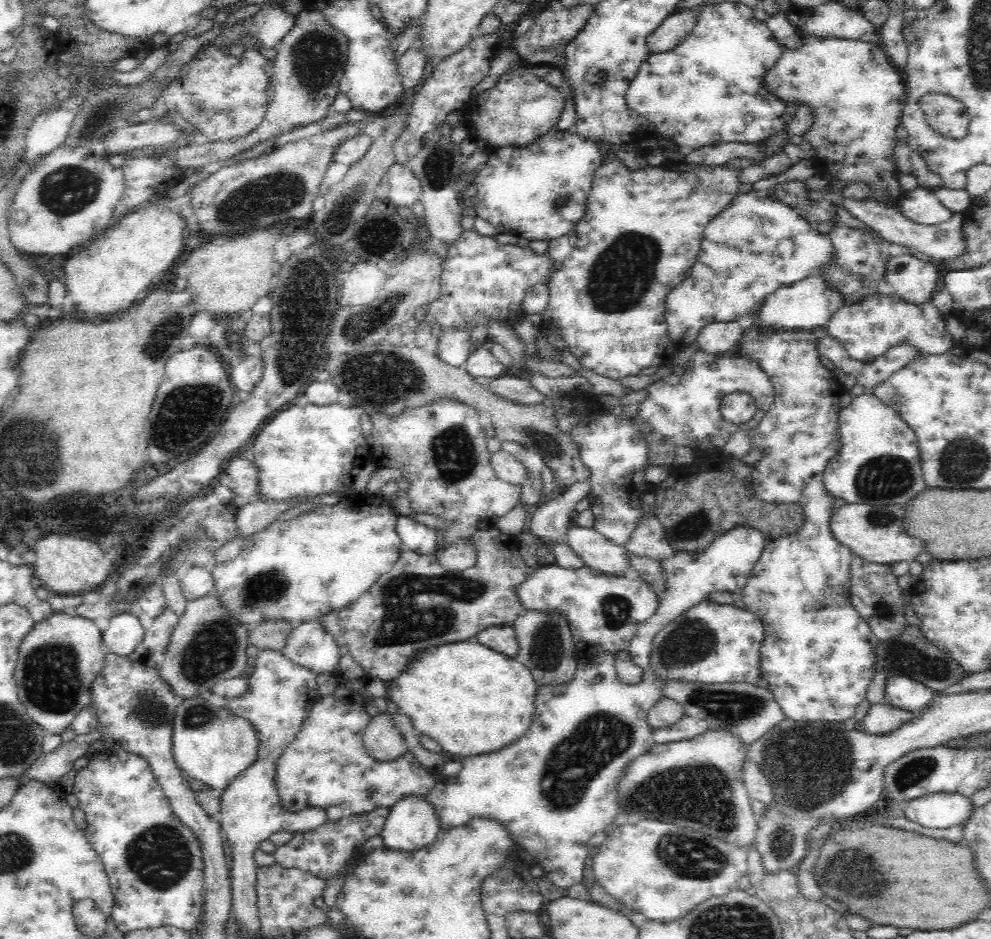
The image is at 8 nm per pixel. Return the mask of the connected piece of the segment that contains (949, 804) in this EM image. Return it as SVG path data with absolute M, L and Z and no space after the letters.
M956 791L928 793L903 803L905 825L916 824L922 828L948 828L960 824L972 814L970 799Z

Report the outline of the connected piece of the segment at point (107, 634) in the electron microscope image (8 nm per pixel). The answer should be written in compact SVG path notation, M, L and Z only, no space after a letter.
M129 613L114 616L102 635L106 652L116 656L130 656L144 638L146 624Z

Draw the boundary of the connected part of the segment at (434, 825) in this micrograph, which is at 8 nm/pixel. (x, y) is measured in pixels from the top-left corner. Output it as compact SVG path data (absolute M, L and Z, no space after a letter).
M408 796L391 808L380 834L383 847L400 853L417 853L437 839L438 819L425 798Z

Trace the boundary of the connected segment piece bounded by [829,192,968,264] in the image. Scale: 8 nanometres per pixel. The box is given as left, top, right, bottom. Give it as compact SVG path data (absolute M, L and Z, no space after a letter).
M832 193L829 196L829 200L839 201L840 204L849 210L853 216L856 216L858 220L861 220L868 227L872 227L882 238L885 238L892 244L898 244L905 248L904 251L912 253L916 257L920 257L923 261L940 262L944 260L954 260L954 258L960 258L964 254L965 248L968 248L966 243L966 237L964 237L963 228L963 214L954 213L952 218L948 222L942 224L935 224L934 226L918 224L908 217L904 216L900 211L894 208L888 208L887 205L874 202L872 200L850 200L844 199L839 193Z

